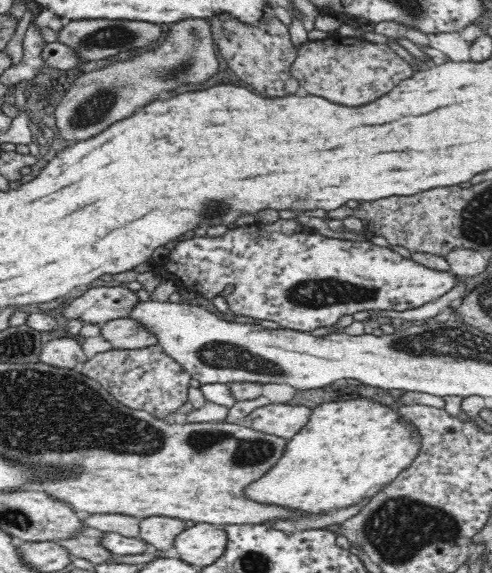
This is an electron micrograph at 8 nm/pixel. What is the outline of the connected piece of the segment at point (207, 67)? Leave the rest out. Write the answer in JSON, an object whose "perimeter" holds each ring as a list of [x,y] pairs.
{"perimeter":[[[199,18],[177,22],[161,46],[154,50],[147,50],[133,59],[82,74],[56,106],[55,120],[59,134],[69,142],[93,138],[114,122],[122,121],[131,116],[140,107],[150,103],[151,100],[154,101],[162,97],[166,91],[171,91],[181,84],[201,84],[209,76],[213,76],[217,70],[219,70],[219,62],[217,61],[216,44],[213,40],[210,22],[199,20]]]}

